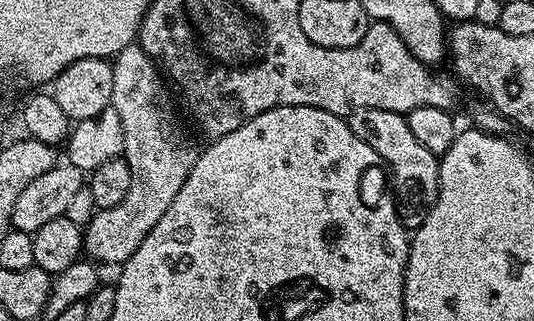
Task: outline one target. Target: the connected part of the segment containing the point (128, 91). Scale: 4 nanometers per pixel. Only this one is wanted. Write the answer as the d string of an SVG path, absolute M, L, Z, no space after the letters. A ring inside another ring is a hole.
M132 43L116 54L112 63L111 105L122 122L122 157L130 164L130 189L122 204L97 210L90 224L83 227L83 253L97 264L105 262L116 268L138 252L138 244L150 236L174 196L182 192L182 184L186 184L186 176L190 176L190 168L194 168L198 150L176 132L165 81L149 55L137 43Z

